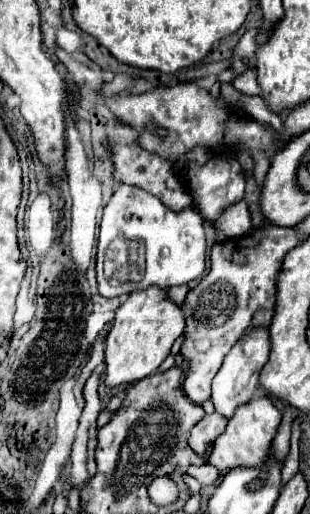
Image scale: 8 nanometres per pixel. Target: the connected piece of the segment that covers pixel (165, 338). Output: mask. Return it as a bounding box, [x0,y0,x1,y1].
[106,287,184,389]

